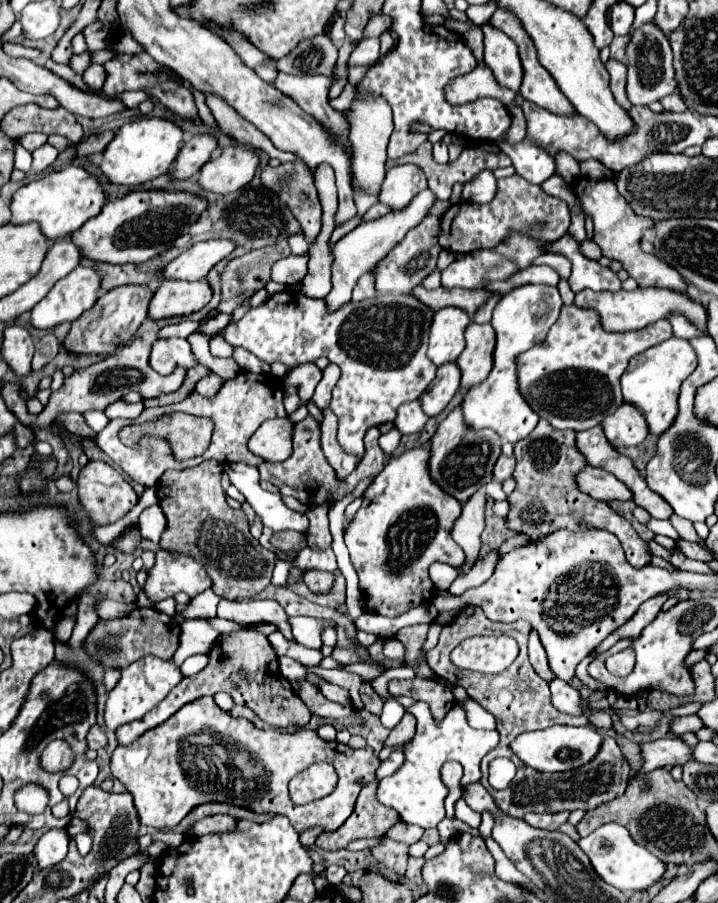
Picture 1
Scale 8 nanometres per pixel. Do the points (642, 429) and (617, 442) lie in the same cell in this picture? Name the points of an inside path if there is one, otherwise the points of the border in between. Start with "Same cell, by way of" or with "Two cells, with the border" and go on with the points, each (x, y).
Same cell, by way of (629, 435)

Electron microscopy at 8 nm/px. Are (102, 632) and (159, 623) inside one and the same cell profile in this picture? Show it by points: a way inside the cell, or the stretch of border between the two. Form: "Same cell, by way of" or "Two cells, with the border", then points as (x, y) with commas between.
Same cell, by way of (137, 626)

